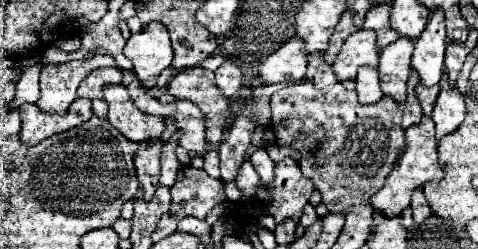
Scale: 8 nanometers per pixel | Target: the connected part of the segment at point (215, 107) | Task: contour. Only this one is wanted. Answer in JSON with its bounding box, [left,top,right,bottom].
[168,67,232,145]

